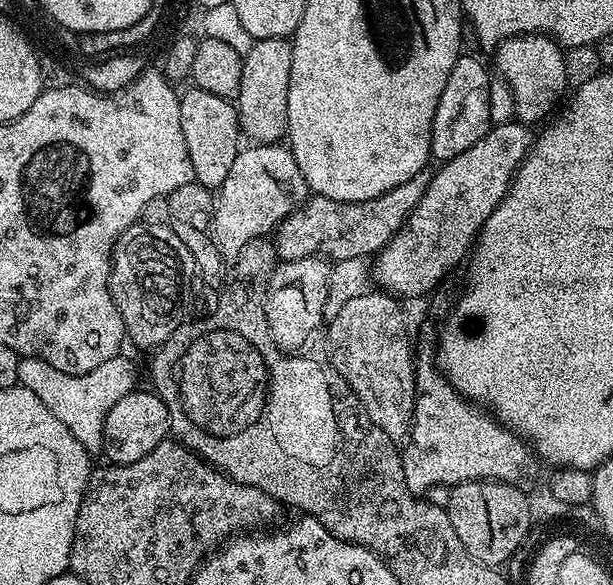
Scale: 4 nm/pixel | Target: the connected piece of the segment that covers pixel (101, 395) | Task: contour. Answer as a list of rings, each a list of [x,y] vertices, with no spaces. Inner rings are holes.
[[[119,353],[97,368],[86,374],[70,374],[61,372],[58,368],[51,367],[46,360],[38,360],[37,357],[21,358],[18,376],[19,385],[34,392],[66,428],[72,430],[73,436],[89,452],[100,452],[104,449],[104,425],[106,416],[122,396],[129,394],[135,386],[138,367],[133,359],[126,354]]]

